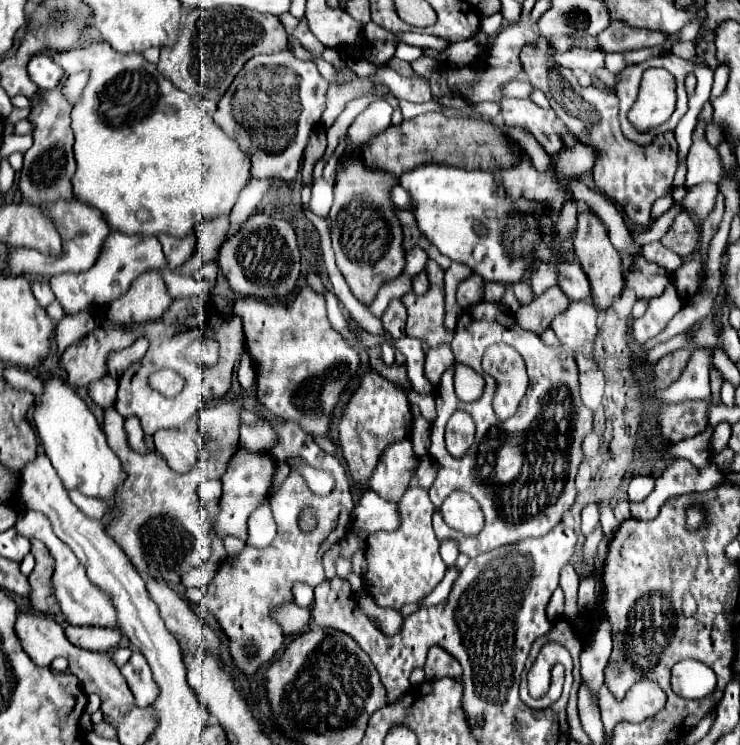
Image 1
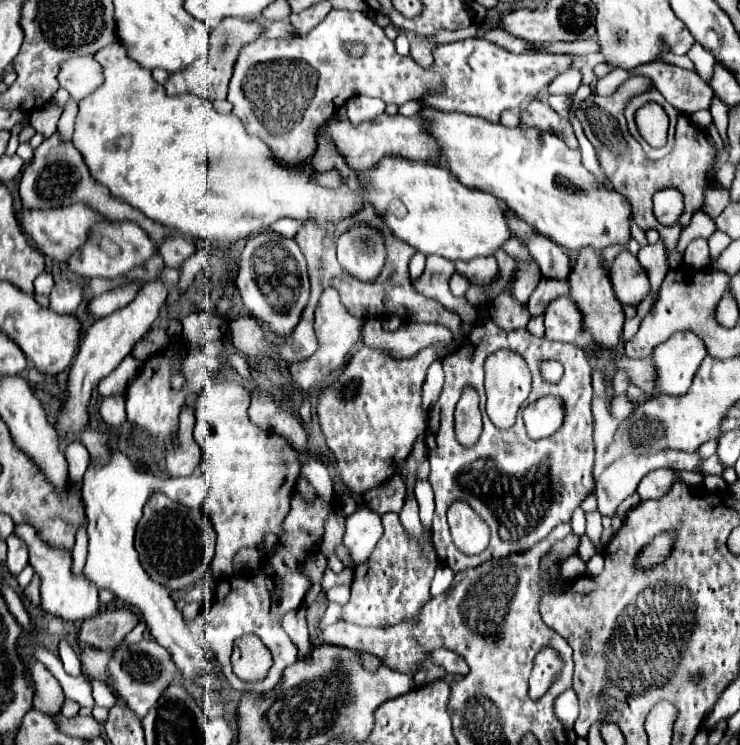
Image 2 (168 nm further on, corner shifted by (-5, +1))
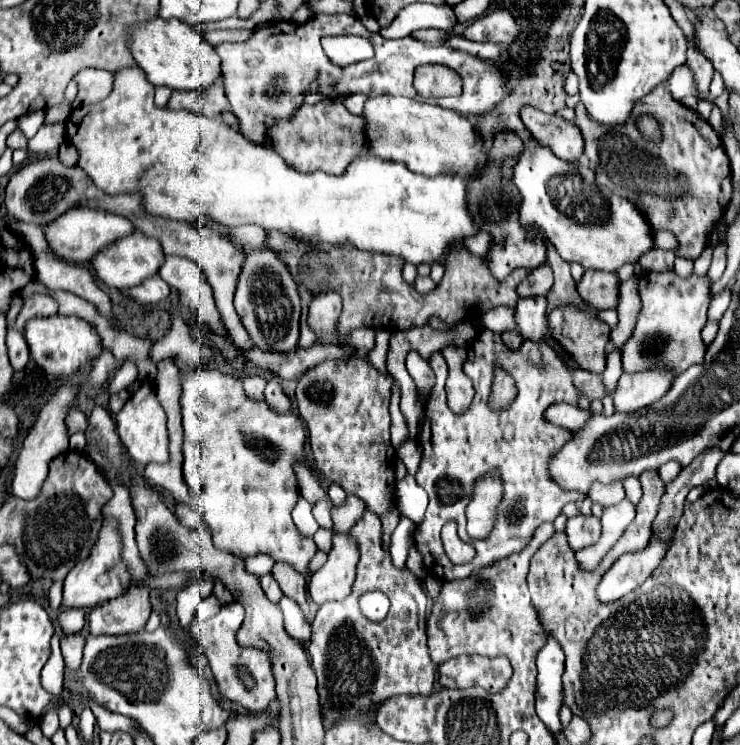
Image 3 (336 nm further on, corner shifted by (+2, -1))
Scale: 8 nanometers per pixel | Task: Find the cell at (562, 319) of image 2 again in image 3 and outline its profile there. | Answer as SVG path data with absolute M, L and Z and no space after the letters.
M530 296L518 298L514 306L514 320L522 338L528 340L542 340L548 334L548 318L546 318L546 298L544 296Z

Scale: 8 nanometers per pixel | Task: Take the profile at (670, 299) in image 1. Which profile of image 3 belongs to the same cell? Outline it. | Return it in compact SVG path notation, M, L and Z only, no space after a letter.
M640 272L636 278L638 282L638 296L640 296L640 312L636 326L630 334L630 338L622 346L622 366L624 372L644 372L644 370L672 370L676 376L684 372L686 368L700 364L706 352L706 346L702 344L700 330L706 324L706 310L710 304L710 280L704 276L692 274L690 278L680 278L676 272Z

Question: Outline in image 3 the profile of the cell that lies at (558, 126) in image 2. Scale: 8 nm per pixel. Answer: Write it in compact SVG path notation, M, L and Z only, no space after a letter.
M532 106L522 108L522 122L538 140L538 144L550 148L558 158L578 162L582 156L584 140L576 124L570 124L560 116L548 116Z

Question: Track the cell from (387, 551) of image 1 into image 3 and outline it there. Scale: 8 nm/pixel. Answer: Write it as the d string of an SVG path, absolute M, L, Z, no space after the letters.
M366 512L350 528L348 536L358 544L358 550L360 550L360 562L356 566L354 590L382 590L384 594L388 594L392 608L384 622L374 624L360 614L356 594L348 596L342 602L326 602L320 606L320 610L312 622L312 640L308 646L308 656L310 656L310 664L318 678L318 696L320 696L320 712L324 718L324 728L330 728L330 724L334 724L334 720L340 720L346 716L368 716L370 708L374 708L374 704L380 704L398 694L426 696L432 692L434 676L436 676L436 666L430 660L428 648L426 648L424 606L426 606L428 598L424 596L420 580L412 572L408 572L408 570L402 572L392 566L390 554L386 554L382 548L380 518L374 516L372 512Z

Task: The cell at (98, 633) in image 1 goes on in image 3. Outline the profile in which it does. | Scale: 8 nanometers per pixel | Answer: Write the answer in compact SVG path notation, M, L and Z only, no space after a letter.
M132 586L122 596L108 600L88 614L90 634L130 634L146 626L152 612L146 588Z

